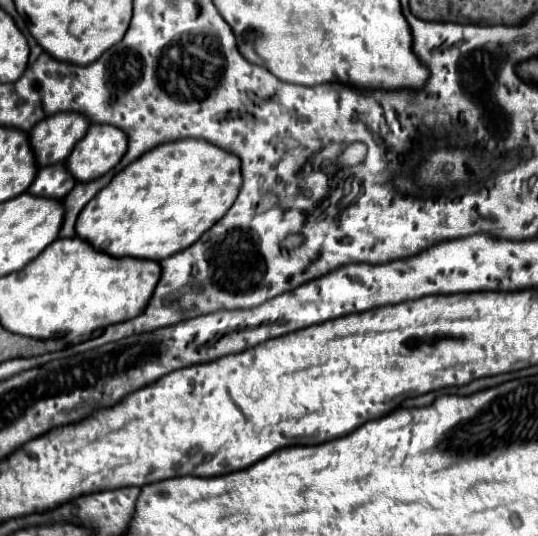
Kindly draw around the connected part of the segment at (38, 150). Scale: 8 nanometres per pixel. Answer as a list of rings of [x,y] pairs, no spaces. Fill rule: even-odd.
[[[73,112],[53,114],[41,120],[41,124],[37,124],[37,128],[33,128],[29,134],[37,166],[43,168],[65,160],[71,154],[73,146],[85,136],[87,128],[89,120]]]

